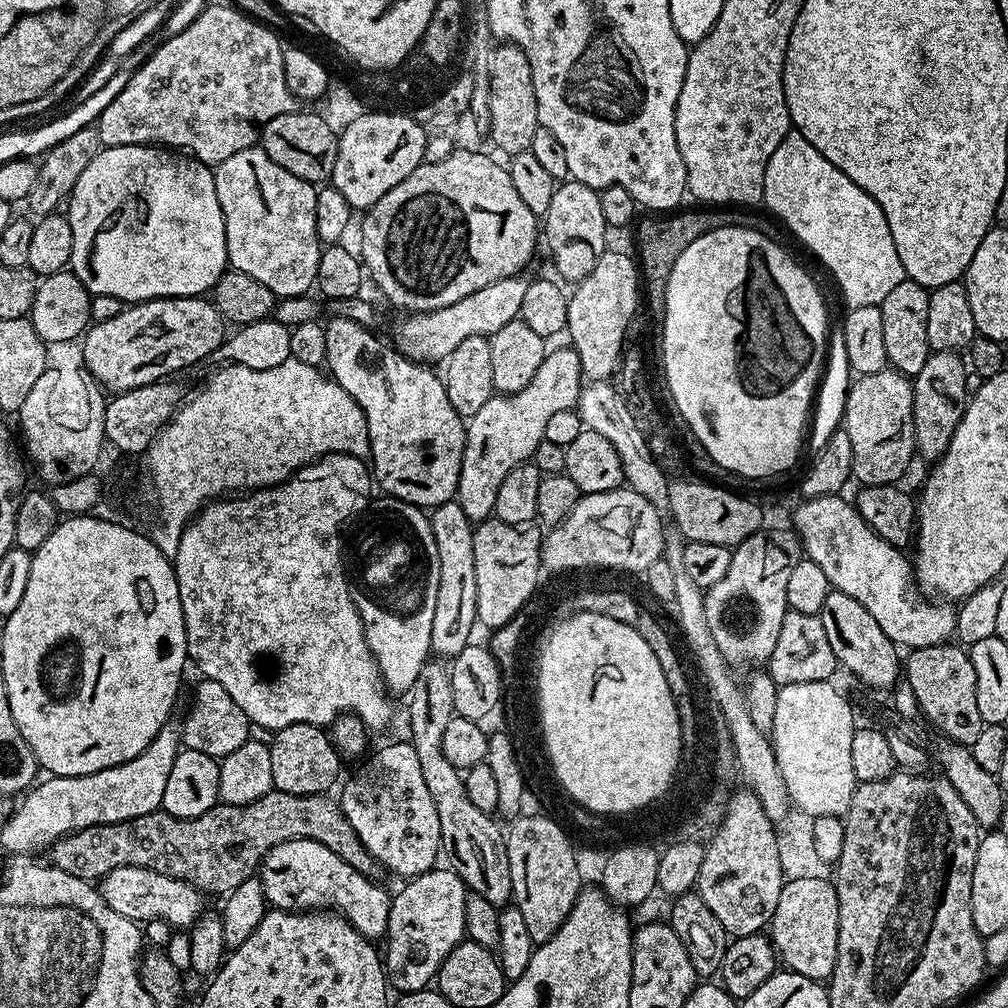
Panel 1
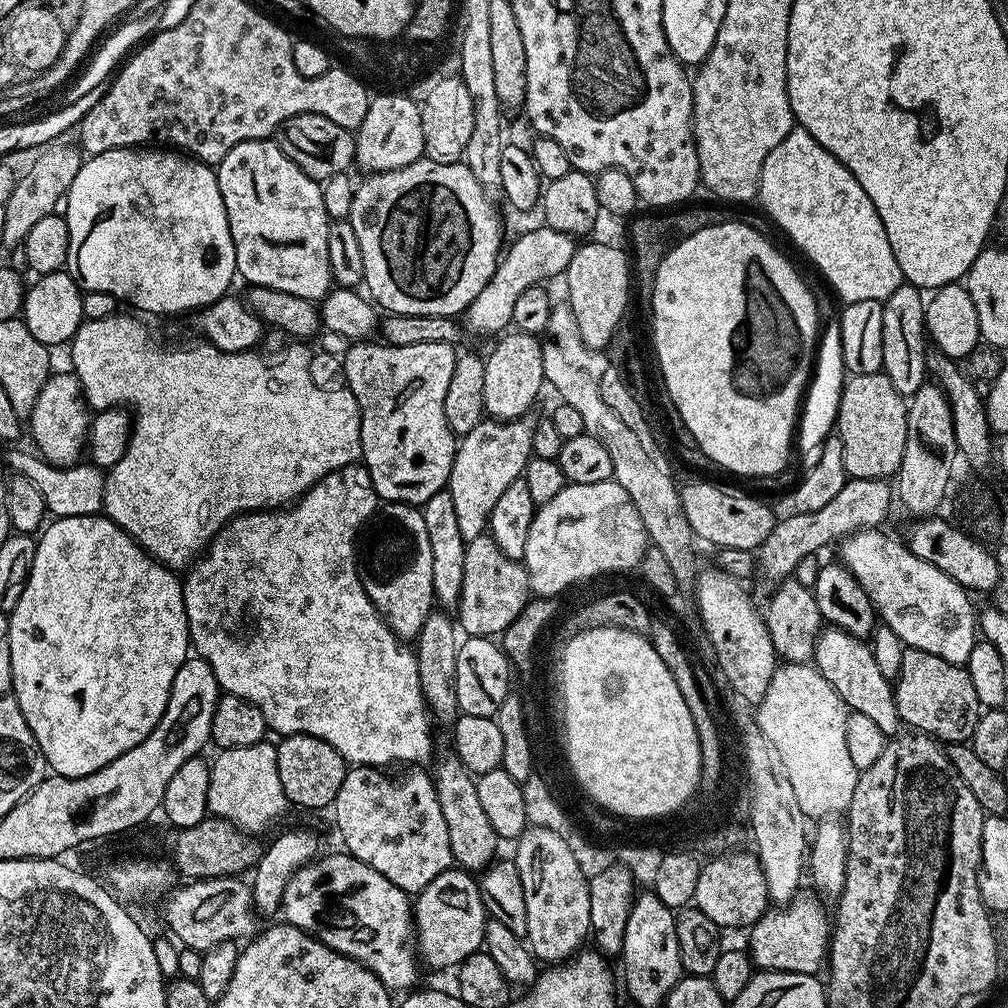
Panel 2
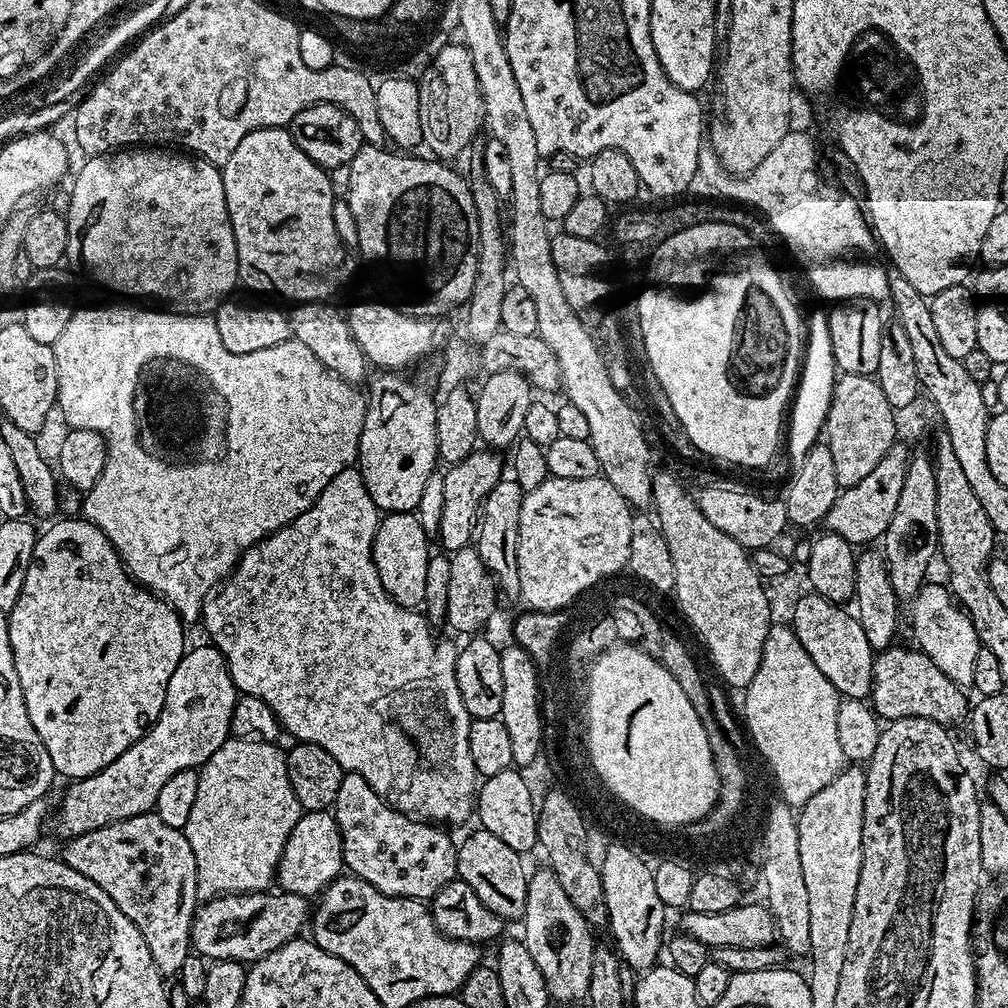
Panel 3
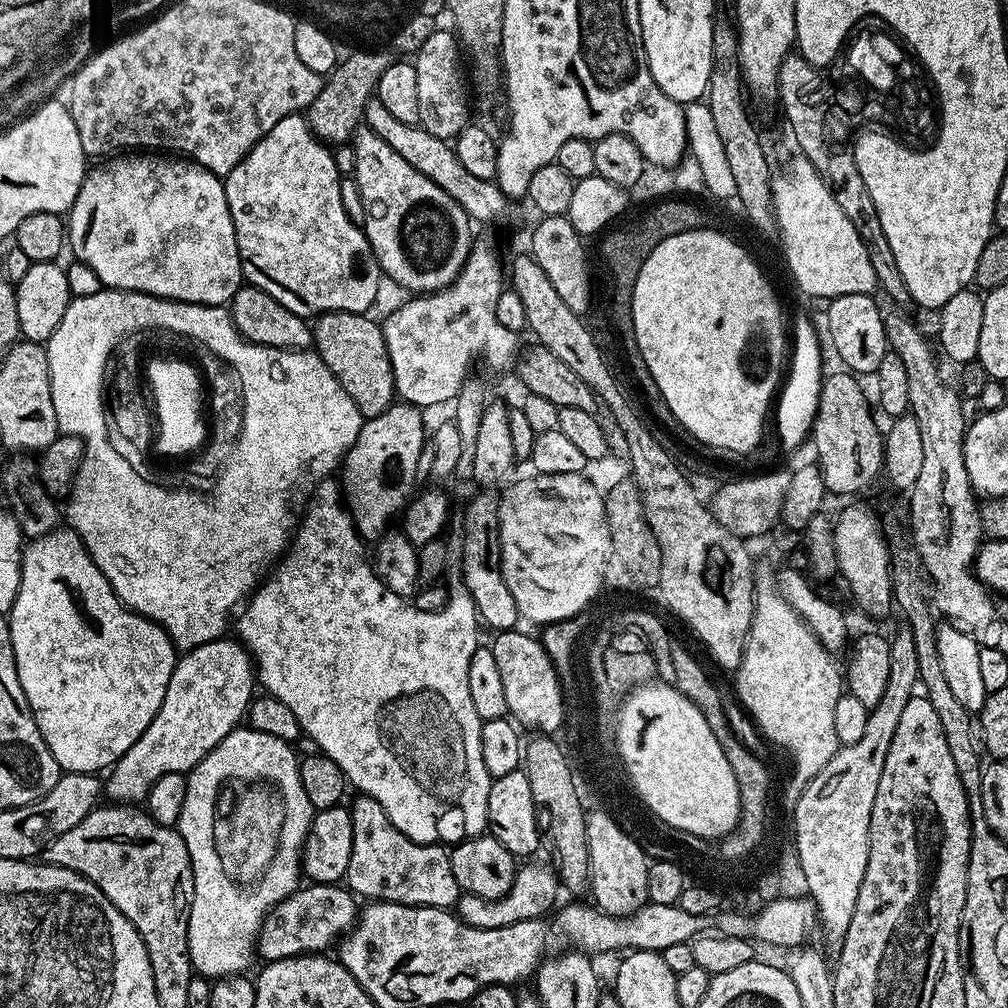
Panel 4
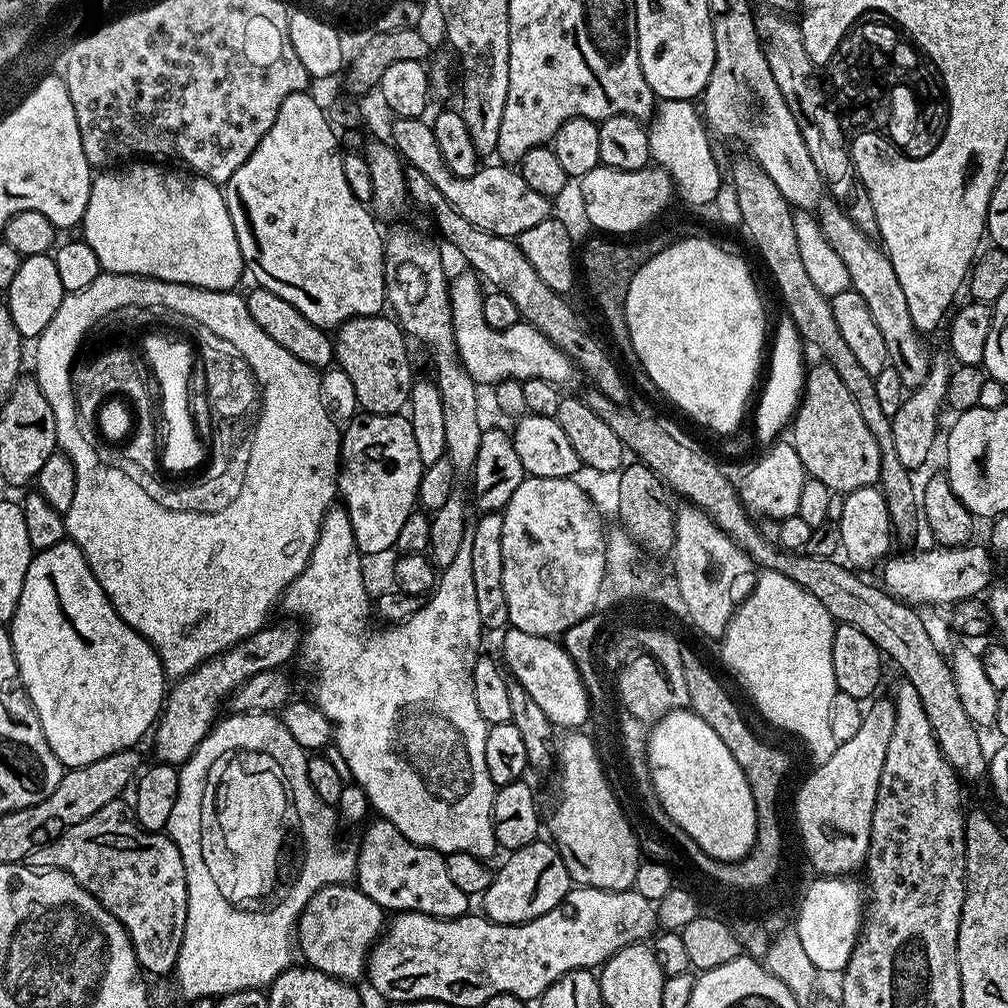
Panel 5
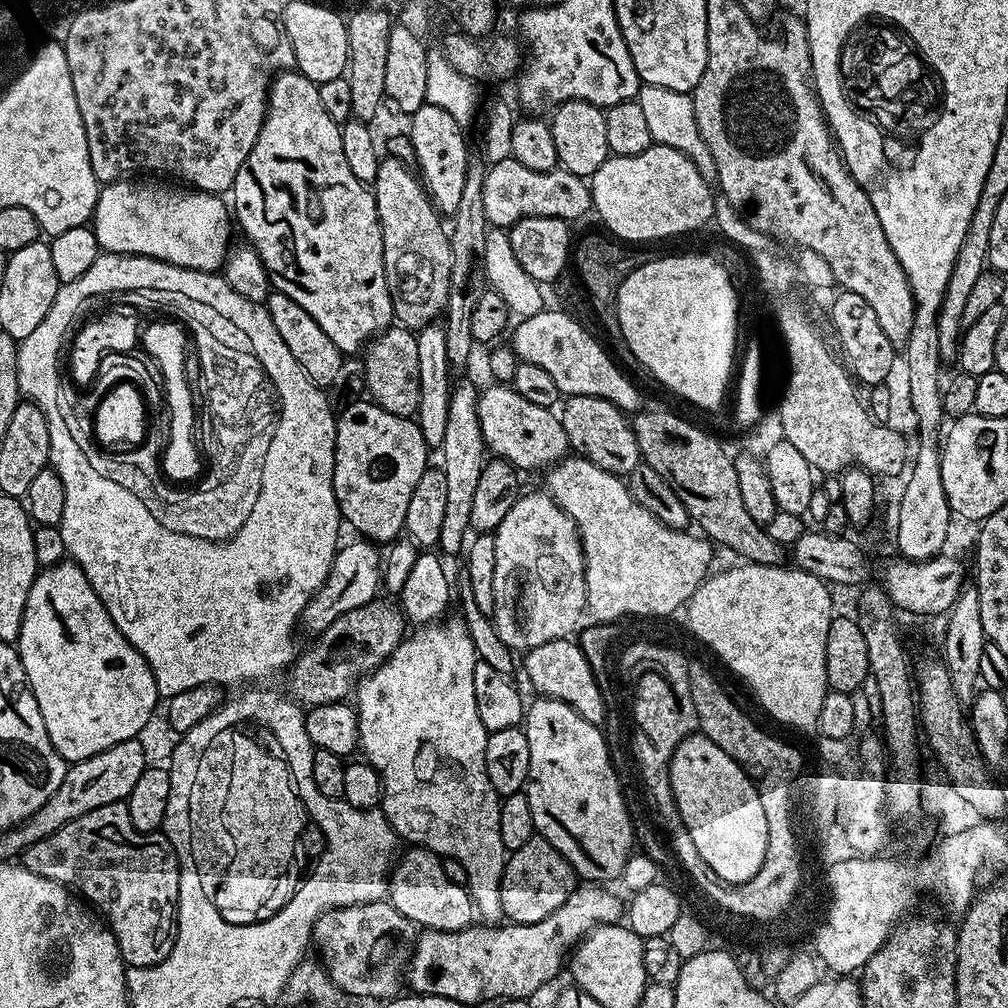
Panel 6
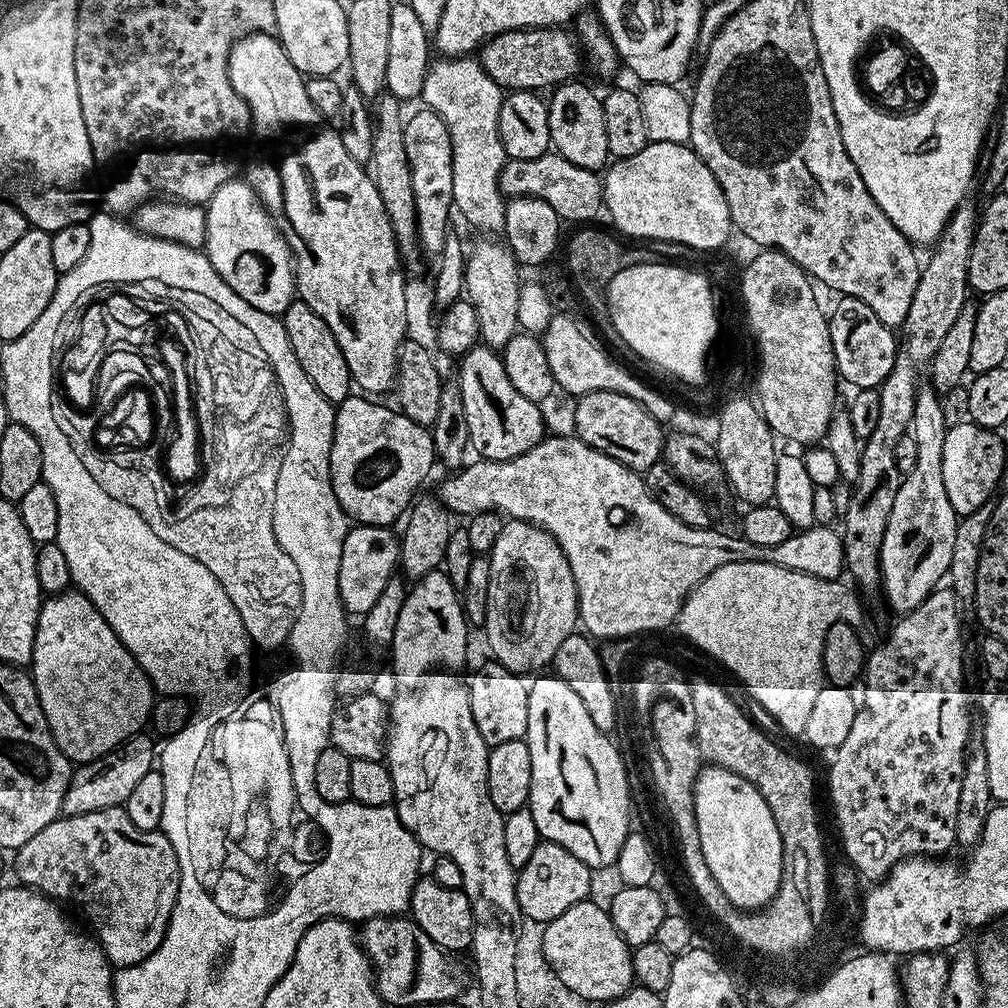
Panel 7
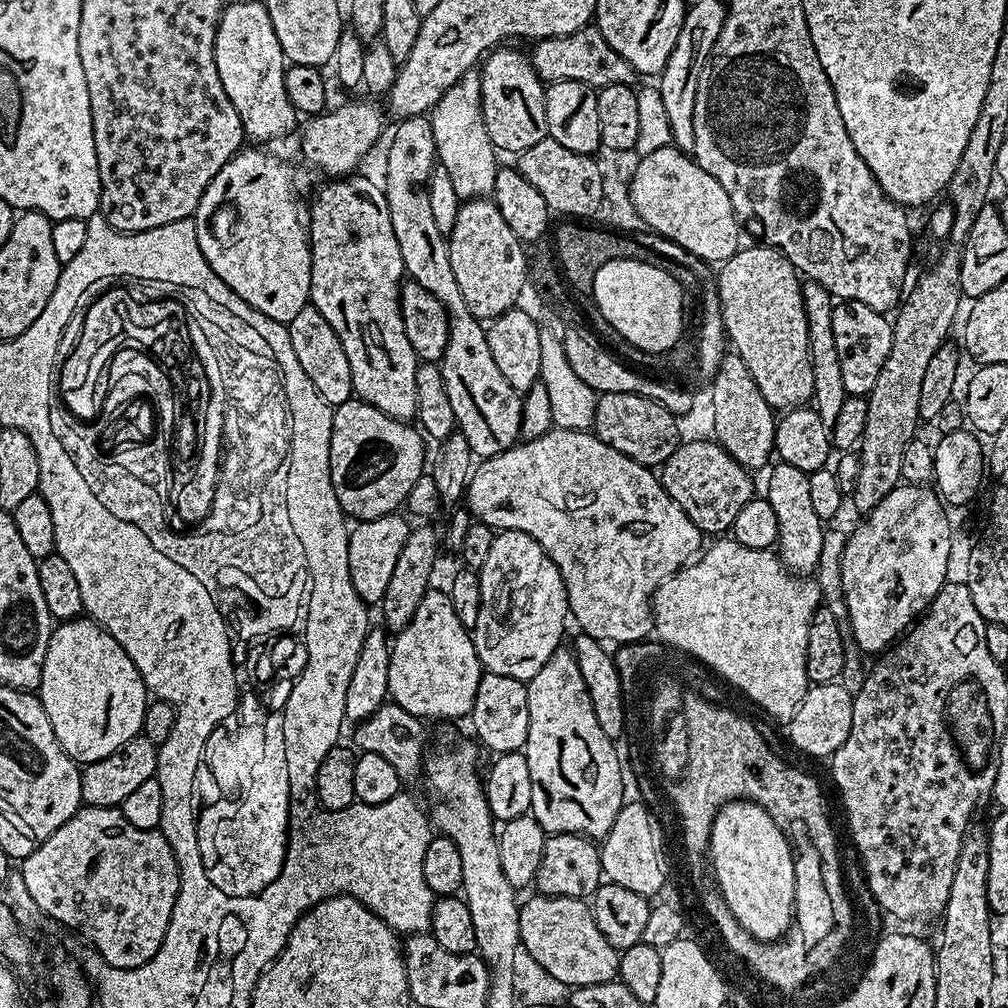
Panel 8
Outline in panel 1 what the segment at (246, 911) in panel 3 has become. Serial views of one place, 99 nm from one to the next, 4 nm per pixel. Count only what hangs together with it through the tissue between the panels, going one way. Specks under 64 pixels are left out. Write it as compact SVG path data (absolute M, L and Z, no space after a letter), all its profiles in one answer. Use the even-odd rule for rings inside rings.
M118 866L99 881L98 887L101 898L106 906L110 906L110 910L118 910L122 918L137 922L164 919L173 929L188 930L206 911L205 893L198 891L192 884L142 866Z

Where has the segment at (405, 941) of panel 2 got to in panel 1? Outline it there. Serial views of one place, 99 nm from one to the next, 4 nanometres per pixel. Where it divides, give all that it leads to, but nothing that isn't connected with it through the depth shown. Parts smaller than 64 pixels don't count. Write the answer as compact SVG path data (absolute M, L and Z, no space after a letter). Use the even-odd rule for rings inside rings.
M291 840L274 846L260 863L258 879L264 888L265 901L273 909L335 910L370 941L379 941L379 936L381 939L387 933L392 905L389 893L384 893L373 877L354 870L350 862L342 862L342 858L338 858L330 846L322 846L322 842Z

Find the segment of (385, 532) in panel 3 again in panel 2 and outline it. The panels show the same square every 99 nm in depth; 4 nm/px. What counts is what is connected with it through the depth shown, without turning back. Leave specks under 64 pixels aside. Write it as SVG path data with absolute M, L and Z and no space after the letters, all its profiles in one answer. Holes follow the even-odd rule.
M390 503L390 511L392 511L392 516L400 516L400 520L404 520L404 524L408 524L408 528L412 528L412 536L416 536L416 560L412 560L412 568L408 568L408 572L396 576L396 580L392 580L392 584L388 584L384 588L372 588L372 593L368 597L372 599L372 604L397 637L401 641L412 642L416 640L422 630L428 613L434 608L432 593L434 558L431 554L430 537L426 532L426 523L423 522L421 509L411 504Z

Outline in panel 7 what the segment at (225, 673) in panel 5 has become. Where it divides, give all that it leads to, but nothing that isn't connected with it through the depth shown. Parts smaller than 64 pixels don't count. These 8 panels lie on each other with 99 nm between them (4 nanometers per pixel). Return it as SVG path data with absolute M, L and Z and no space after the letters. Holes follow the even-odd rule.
M373 524L349 527L346 538L342 542L342 562L338 566L338 594L344 603L345 613L363 614L368 612L370 606L374 606L378 594L382 594L386 582L393 579L400 559L400 542L397 533L395 531L392 533L392 531L391 527L376 528Z

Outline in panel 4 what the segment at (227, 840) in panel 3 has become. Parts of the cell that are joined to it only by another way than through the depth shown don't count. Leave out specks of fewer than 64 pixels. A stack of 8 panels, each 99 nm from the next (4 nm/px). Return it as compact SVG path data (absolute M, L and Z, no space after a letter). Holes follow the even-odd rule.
M238 726L187 773L186 802L182 802L182 814L175 827L182 842L186 842L194 874L194 894L188 919L188 953L192 967L199 975L219 978L247 973L258 948L265 916L278 902L301 887L300 854L304 851L304 839L308 837L314 809L310 798L306 798L306 790L302 790L300 760L292 748L295 747L289 741L274 738L274 734L262 734L247 726ZM224 776L268 776L268 780L280 780L280 792L284 792L284 816L288 816L288 820L284 820L284 840L280 840L284 876L272 872L272 876L268 876L272 884L268 884L260 896L256 896L256 892L236 892L236 888L224 880L220 860L204 848L204 844L212 844L212 796L216 796L216 784L220 784Z

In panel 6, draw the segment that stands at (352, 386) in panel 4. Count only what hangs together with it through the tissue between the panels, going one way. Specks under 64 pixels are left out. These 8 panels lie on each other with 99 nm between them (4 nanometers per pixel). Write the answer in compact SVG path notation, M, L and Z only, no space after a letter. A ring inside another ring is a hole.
M389 326L371 341L364 360L364 384L372 403L390 414L409 418L419 410L419 370L417 333L403 326Z

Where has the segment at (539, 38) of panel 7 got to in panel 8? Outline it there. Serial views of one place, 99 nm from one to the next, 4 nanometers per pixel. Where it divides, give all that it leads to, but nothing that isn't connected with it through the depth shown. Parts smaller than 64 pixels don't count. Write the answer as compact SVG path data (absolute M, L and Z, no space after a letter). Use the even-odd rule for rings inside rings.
M594 24L566 36L539 40L531 48L532 65L546 84L554 81L582 81L599 90L612 85L633 85L638 78L638 73L602 38L600 28Z

